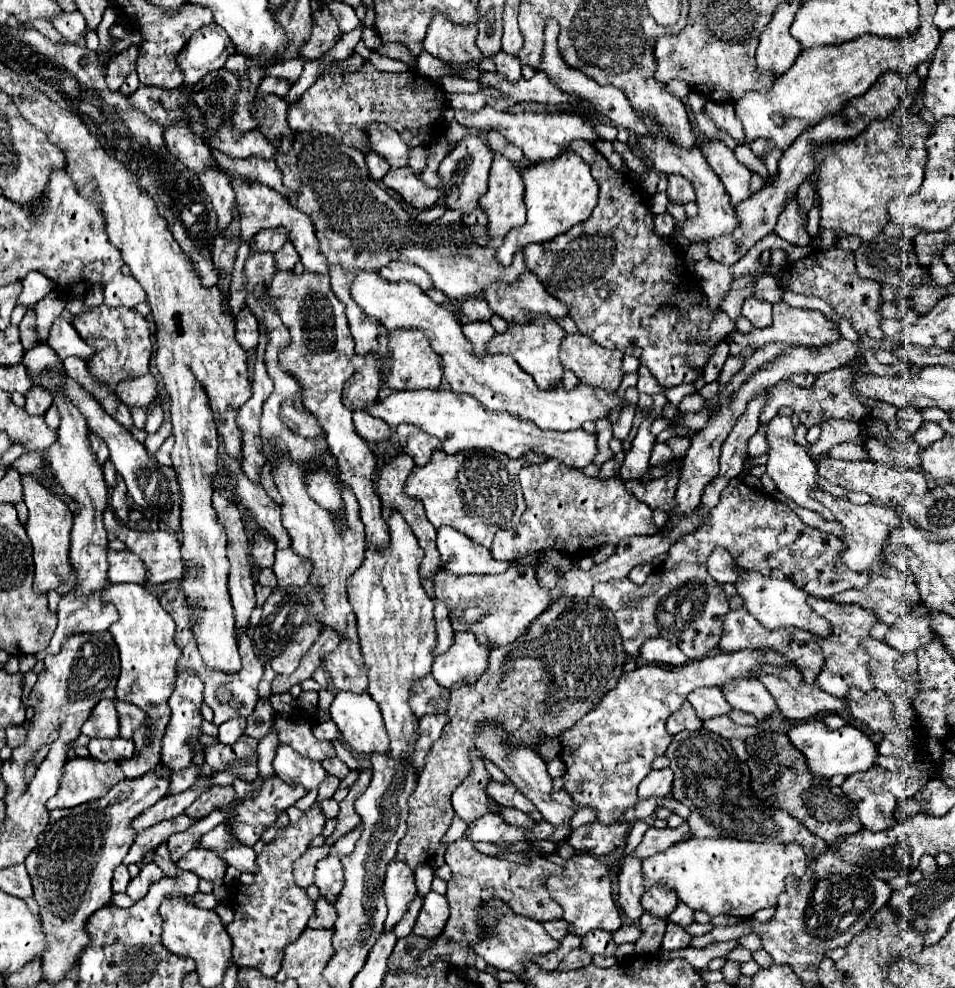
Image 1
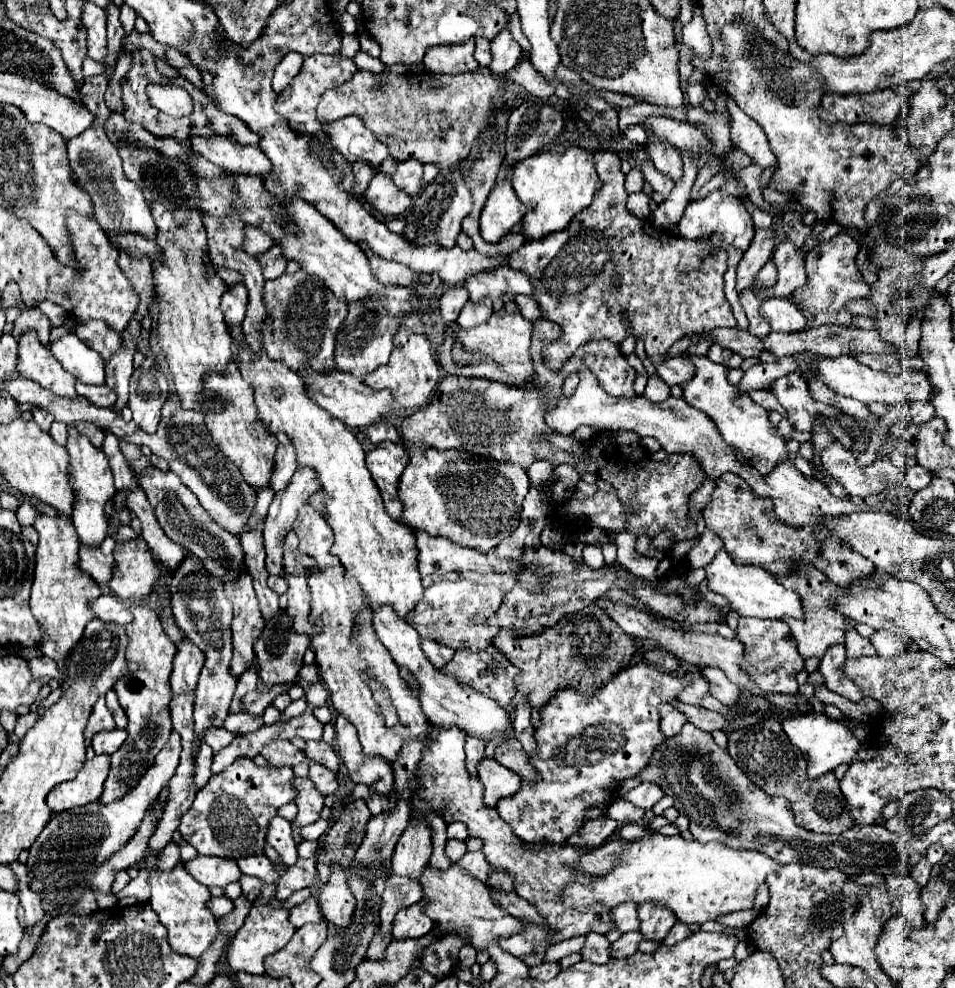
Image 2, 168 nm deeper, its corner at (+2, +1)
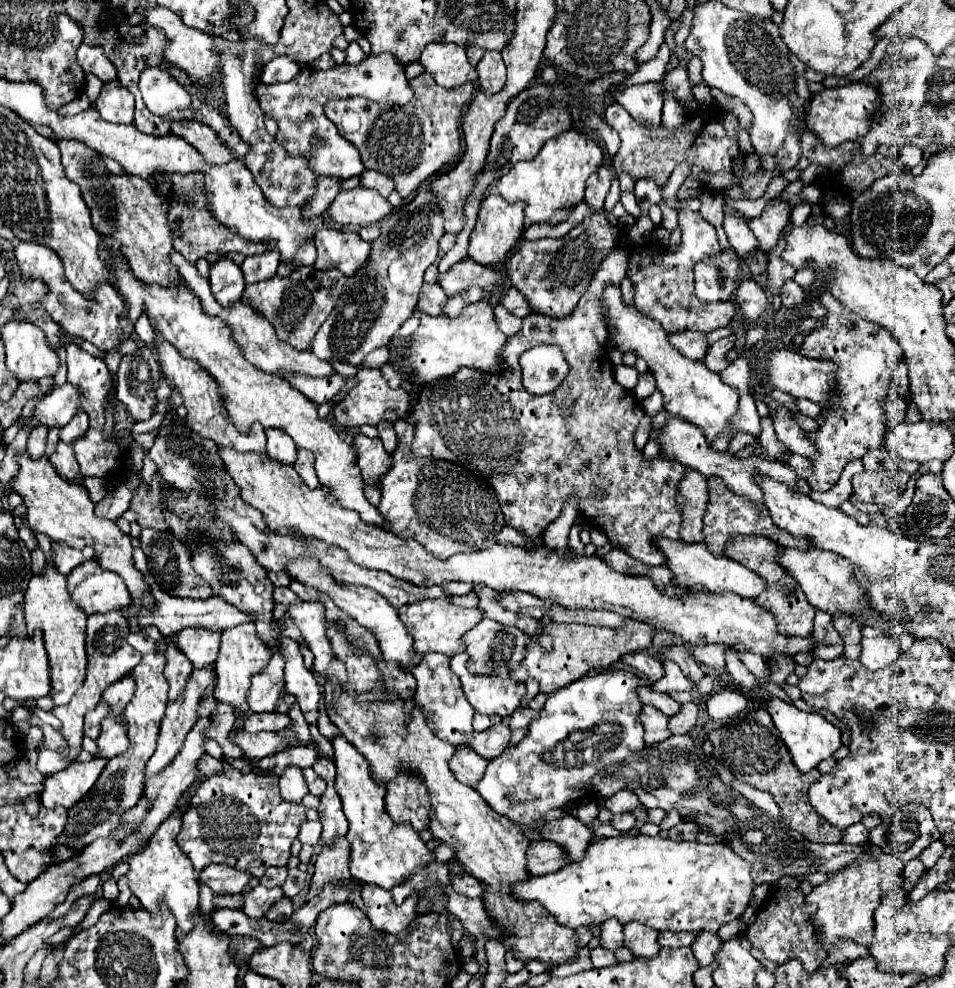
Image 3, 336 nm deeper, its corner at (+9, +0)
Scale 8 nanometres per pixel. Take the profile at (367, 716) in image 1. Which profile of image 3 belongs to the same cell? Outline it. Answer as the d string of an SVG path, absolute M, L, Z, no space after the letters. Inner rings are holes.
M343 736L333 740L335 748L335 766L337 766L337 792L343 802L343 812L349 820L347 840L351 844L349 856L349 872L361 884L375 884L379 888L391 890L401 884L403 878L415 872L419 866L425 866L435 860L433 852L425 846L409 824L393 824L391 816L385 812L385 784L373 784L373 776L369 776L369 764L353 744L349 744Z

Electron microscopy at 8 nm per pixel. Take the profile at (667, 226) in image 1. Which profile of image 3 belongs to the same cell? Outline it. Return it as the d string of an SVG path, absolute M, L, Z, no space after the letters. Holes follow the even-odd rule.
M665 96L665 106L663 106L663 122L667 128L677 128L685 120L685 110L677 106L673 96Z

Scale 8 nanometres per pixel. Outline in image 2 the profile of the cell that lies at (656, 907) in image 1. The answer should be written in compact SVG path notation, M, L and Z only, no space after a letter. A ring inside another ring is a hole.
M642 903L638 905L638 919L640 919L640 931L650 941L662 941L672 925L678 921L672 911L668 911L660 903Z

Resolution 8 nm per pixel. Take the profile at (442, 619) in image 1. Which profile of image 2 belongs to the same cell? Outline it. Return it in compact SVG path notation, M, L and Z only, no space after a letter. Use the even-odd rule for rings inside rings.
M422 639L420 645L422 645L424 655L430 659L434 667L444 667L454 655L454 649L446 647L444 643L436 643L436 639Z

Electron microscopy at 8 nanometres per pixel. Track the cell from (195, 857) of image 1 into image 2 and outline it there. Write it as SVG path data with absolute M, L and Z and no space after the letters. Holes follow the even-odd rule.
M196 855L190 861L182 861L184 869L206 887L226 887L232 881L240 879L240 869L234 859L212 857L212 855Z

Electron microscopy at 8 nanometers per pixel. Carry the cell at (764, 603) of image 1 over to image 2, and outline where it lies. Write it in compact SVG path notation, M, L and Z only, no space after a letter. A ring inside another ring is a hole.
M720 549L718 555L712 559L712 563L706 567L706 575L708 575L710 589L714 593L722 593L724 597L728 597L732 609L738 615L760 617L760 619L782 619L782 617L802 619L804 617L798 593L794 593L794 591L786 589L784 585L780 585L776 581L776 577L772 573L768 573L766 569L762 569L762 567L736 565L724 549Z

